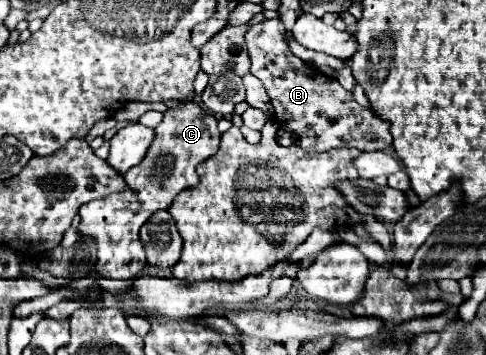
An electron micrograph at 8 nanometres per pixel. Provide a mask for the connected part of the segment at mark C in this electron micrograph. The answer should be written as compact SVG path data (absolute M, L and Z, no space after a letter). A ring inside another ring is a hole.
M187 99L177 107L163 113L163 121L155 127L155 139L147 149L145 159L131 167L123 175L125 191L107 195L85 203L79 209L81 223L79 233L91 237L97 243L97 263L95 269L101 277L107 279L137 279L143 275L147 265L143 243L139 239L139 227L159 209L169 209L173 199L189 189L199 185L199 175L195 167L215 155L219 147L221 133L217 131L217 119L207 113L199 103Z

